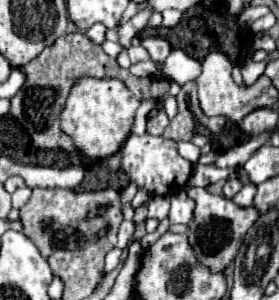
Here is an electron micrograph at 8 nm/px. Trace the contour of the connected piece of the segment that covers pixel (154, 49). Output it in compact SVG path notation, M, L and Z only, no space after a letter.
M146 37L146 39L142 39L142 45L148 49L152 61L156 61L156 65L160 65L172 51L170 43L164 37Z

